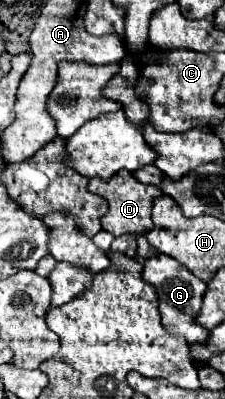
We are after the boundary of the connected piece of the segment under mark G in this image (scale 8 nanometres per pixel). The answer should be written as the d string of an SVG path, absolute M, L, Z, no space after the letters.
M165 253L153 255L145 261L143 269L143 281L153 285L159 293L159 313L161 313L161 325L171 331L171 335L183 335L189 345L205 343L209 337L209 331L203 329L197 323L197 315L203 303L203 293L207 291L207 285L197 279L187 267L183 267L173 257L167 257Z

